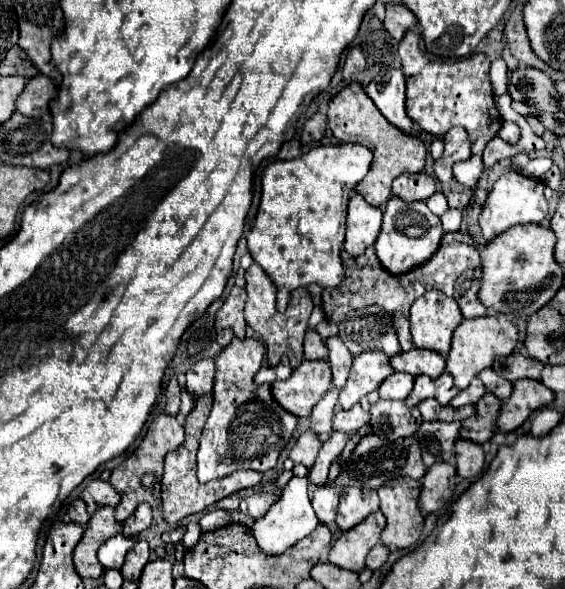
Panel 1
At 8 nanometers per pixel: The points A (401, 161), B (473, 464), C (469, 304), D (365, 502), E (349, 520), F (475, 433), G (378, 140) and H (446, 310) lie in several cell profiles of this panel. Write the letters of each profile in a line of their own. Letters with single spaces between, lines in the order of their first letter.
A G
B
C
D E
F
H

